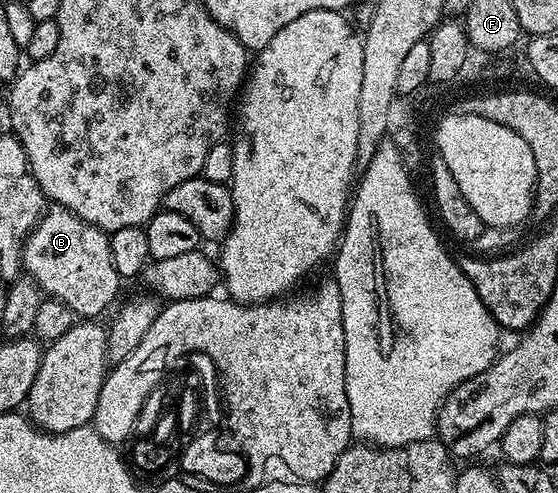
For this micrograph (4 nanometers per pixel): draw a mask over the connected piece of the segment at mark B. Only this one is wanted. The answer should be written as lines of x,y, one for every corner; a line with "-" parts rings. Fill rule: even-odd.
52,204
45,209
44,217
36,223
24,241
22,266
27,277
31,278
45,295
62,300
62,304
70,304
70,308
80,320
99,319
99,314
121,297
119,294
122,279
118,268
114,268
114,260
110,256
108,234
96,226
86,224
65,206

